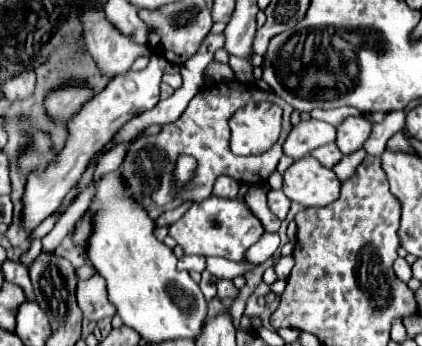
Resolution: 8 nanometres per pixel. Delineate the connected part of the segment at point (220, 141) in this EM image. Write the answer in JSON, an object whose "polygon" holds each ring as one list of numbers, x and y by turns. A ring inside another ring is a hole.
{"polygon":[[230,80,230,82,216,82,216,84,208,84,204,86,194,98,190,101,186,110,176,120,170,122,162,128,160,134,154,136,142,136,140,140,136,140,132,144,132,150,128,152,128,158,124,160,124,164,120,166,120,172,126,174,126,182,132,186,136,198,140,198,140,202,144,202,144,208,148,210,148,214,152,214,152,218,156,220,160,214,178,208,182,202,186,200,204,200,210,196,212,186,216,182,218,176,226,174,234,180,240,180,242,184,260,184,266,182,268,176,276,170,278,160,282,158,282,144,288,138,292,126,290,126,290,114,292,114,292,106,288,106,280,96,272,94,276,104,284,110,284,120,282,120,282,134,280,140,264,154,260,156,252,156,252,158,242,158,242,156,234,156,228,150,228,140,230,140,230,128,228,128,228,118,238,110,240,104,246,104,250,100,266,100,266,90,254,86,254,84,246,84,246,82,238,82,238,80],[178,154,190,154,198,160,198,170,194,180,184,188,184,190,176,190,174,194,174,178,172,178,172,170,176,164]]}

